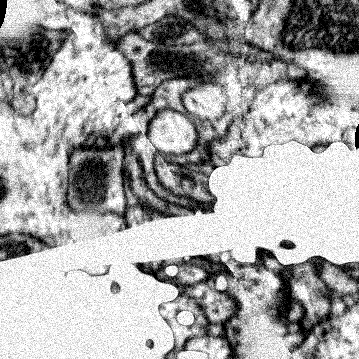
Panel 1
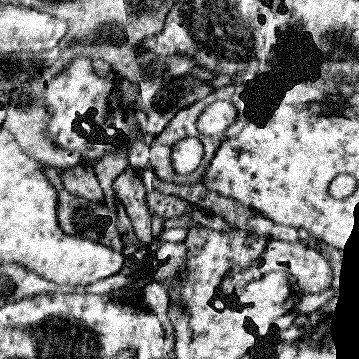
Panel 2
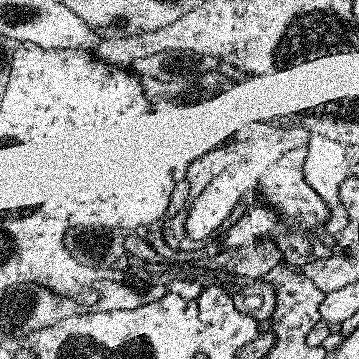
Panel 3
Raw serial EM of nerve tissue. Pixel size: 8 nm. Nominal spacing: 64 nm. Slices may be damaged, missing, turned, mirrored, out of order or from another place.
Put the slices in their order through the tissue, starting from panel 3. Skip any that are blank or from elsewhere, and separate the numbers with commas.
3, 1, 2

